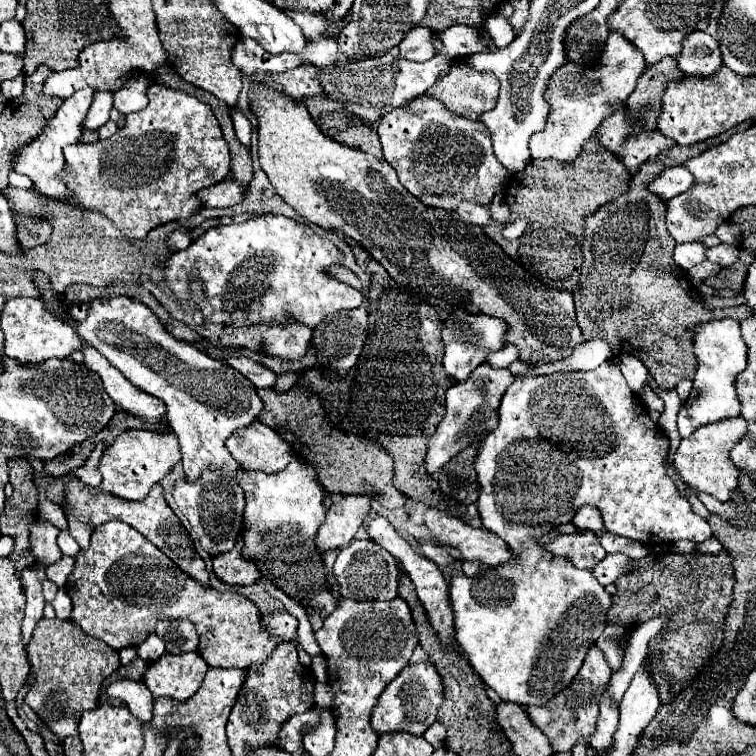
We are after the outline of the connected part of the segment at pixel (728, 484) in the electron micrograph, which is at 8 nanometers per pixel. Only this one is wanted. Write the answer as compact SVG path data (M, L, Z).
M741 417L725 419L700 427L694 437L680 443L674 455L674 467L680 471L682 479L696 491L710 493L718 501L728 501L730 493L737 488L738 470L730 460L730 450L748 431L748 423Z

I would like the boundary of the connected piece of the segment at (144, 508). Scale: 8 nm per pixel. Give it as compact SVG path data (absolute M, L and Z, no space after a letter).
M66 475L66 477L58 477L58 479L64 479L64 507L62 509L64 509L66 519L68 519L68 531L78 541L78 545L82 549L88 547L94 527L98 527L100 523L108 523L112 519L118 519L118 521L124 521L130 527L138 529L148 541L152 541L162 553L166 553L190 577L208 585L208 573L206 573L204 561L196 553L194 543L192 543L188 531L184 529L184 525L180 523L176 513L168 507L166 499L164 499L164 487L160 483L152 487L152 491L148 493L148 497L144 501L128 501L128 499L120 499L112 493L96 493L94 495L92 487L82 483L78 477Z

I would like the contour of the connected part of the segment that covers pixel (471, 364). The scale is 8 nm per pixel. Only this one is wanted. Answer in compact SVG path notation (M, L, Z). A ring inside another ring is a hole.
M452 309L448 311L448 317L442 321L442 341L444 341L444 369L448 375L452 375L456 381L464 381L472 369L476 369L480 363L488 359L492 351L500 351L506 341L506 329L508 325L500 321L498 317L490 317L486 313L466 313L464 309Z

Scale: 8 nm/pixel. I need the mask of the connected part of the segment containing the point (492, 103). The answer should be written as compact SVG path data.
M464 57L462 61L454 59L450 69L448 69L448 75L444 75L440 81L436 81L436 85L432 85L424 95L438 99L450 113L454 113L458 117L478 119L482 113L492 111L496 107L498 87L500 87L500 81L498 81L498 77L494 73L490 73L490 71L476 71L468 63L468 59Z

